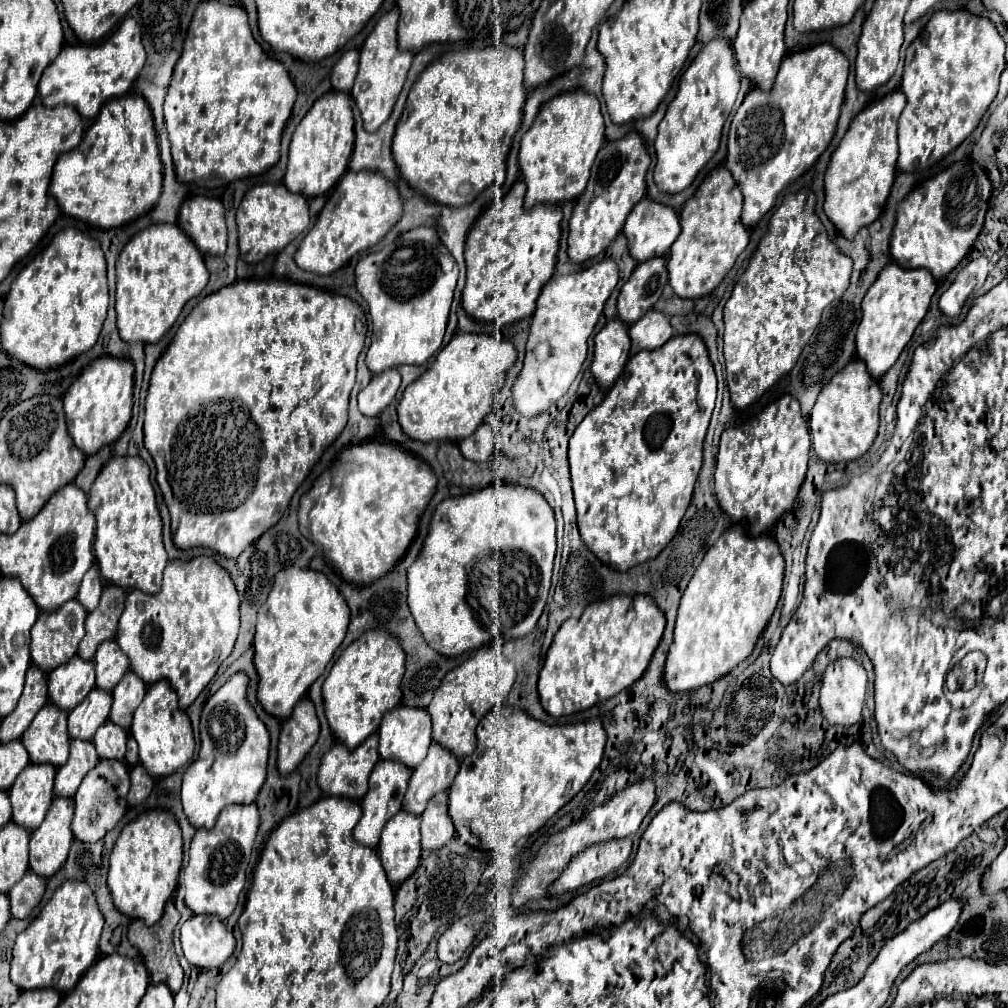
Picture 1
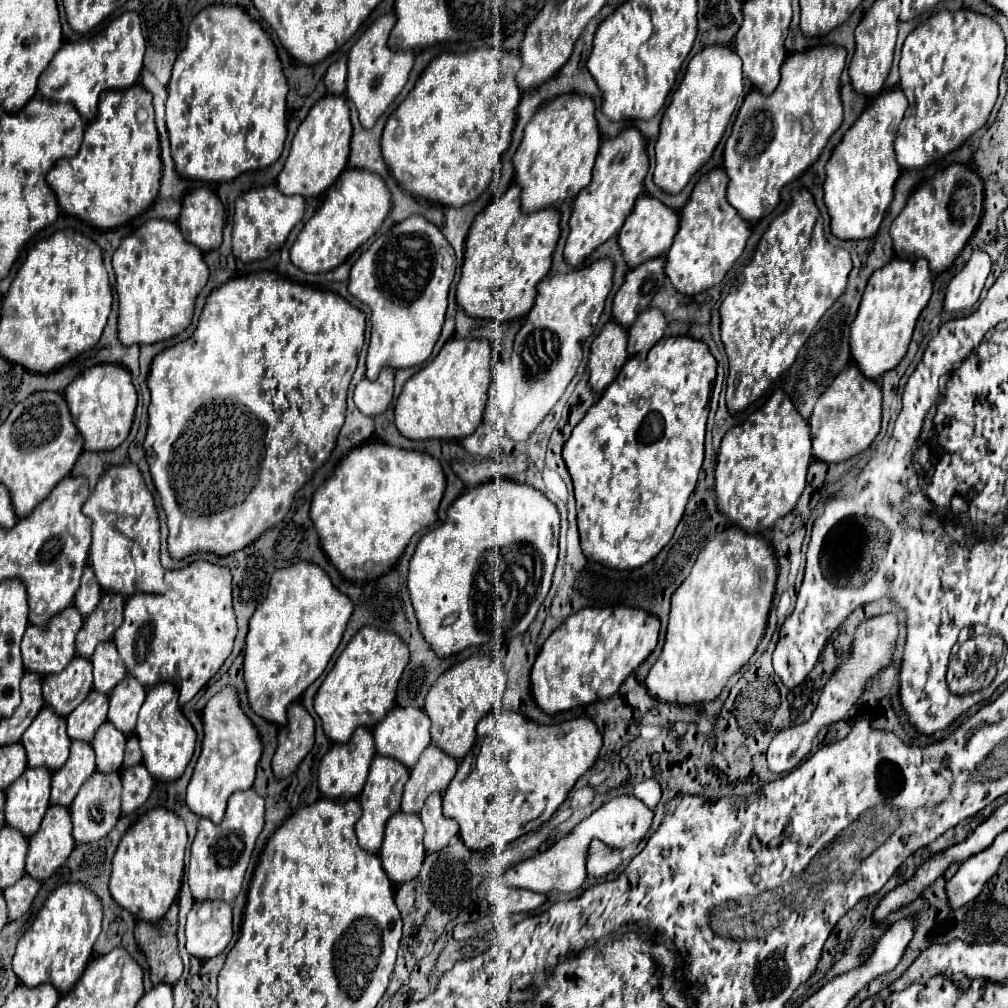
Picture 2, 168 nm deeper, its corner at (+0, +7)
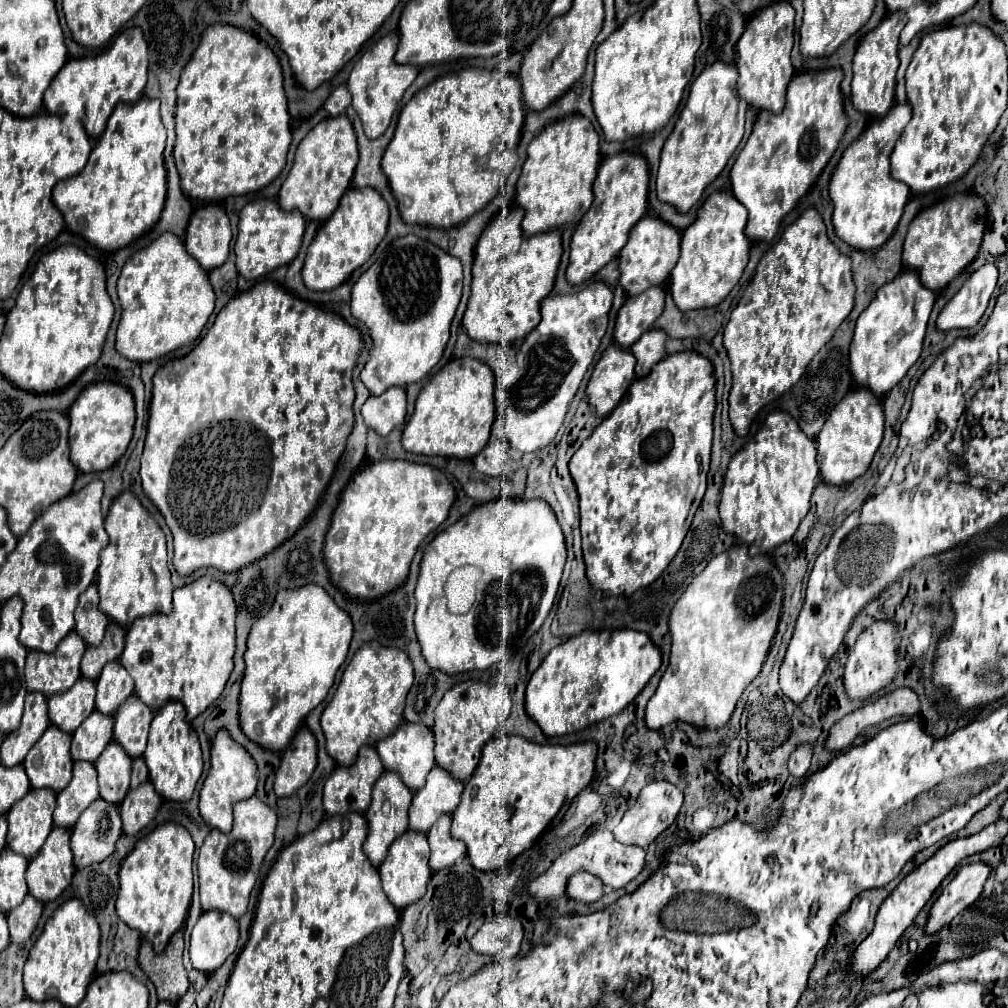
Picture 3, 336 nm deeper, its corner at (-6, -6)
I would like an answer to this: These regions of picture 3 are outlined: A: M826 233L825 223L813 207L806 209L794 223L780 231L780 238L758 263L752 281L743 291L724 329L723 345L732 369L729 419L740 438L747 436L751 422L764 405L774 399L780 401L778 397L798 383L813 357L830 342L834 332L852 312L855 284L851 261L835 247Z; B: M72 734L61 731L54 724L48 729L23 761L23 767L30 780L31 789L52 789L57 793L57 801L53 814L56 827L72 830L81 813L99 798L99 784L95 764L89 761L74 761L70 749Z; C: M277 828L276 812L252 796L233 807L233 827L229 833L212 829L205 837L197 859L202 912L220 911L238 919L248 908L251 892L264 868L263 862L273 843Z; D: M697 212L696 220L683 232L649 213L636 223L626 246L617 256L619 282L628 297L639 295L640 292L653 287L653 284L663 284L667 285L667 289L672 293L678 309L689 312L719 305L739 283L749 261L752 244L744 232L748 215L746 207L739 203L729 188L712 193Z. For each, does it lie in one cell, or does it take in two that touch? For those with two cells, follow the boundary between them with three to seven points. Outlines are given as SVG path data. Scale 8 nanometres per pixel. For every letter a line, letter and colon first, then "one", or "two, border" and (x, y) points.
A: one
B: two, border (74, 761), (69, 782), (57, 794)
C: one
D: two, border (681, 232), (679, 255), (670, 271), (667, 285)

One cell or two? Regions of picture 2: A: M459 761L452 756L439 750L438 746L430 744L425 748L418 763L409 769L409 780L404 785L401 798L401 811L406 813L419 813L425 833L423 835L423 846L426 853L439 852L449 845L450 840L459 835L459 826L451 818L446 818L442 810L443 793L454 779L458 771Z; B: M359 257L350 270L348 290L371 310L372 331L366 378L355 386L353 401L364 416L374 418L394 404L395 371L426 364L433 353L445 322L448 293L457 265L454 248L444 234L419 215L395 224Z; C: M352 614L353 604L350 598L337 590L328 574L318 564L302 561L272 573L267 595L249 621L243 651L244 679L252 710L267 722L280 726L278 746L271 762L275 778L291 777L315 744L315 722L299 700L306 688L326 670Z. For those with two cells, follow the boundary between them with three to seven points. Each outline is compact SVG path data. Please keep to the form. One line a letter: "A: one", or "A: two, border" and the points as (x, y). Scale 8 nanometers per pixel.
A: two, border (442, 793), (440, 791), (433, 791), (425, 799), (419, 812)
B: two, border (395, 370), (385, 365), (377, 373), (376, 377), (373, 379), (366, 378)
C: two, border (298, 701), (292, 702), (286, 708), (286, 722), (280, 726)

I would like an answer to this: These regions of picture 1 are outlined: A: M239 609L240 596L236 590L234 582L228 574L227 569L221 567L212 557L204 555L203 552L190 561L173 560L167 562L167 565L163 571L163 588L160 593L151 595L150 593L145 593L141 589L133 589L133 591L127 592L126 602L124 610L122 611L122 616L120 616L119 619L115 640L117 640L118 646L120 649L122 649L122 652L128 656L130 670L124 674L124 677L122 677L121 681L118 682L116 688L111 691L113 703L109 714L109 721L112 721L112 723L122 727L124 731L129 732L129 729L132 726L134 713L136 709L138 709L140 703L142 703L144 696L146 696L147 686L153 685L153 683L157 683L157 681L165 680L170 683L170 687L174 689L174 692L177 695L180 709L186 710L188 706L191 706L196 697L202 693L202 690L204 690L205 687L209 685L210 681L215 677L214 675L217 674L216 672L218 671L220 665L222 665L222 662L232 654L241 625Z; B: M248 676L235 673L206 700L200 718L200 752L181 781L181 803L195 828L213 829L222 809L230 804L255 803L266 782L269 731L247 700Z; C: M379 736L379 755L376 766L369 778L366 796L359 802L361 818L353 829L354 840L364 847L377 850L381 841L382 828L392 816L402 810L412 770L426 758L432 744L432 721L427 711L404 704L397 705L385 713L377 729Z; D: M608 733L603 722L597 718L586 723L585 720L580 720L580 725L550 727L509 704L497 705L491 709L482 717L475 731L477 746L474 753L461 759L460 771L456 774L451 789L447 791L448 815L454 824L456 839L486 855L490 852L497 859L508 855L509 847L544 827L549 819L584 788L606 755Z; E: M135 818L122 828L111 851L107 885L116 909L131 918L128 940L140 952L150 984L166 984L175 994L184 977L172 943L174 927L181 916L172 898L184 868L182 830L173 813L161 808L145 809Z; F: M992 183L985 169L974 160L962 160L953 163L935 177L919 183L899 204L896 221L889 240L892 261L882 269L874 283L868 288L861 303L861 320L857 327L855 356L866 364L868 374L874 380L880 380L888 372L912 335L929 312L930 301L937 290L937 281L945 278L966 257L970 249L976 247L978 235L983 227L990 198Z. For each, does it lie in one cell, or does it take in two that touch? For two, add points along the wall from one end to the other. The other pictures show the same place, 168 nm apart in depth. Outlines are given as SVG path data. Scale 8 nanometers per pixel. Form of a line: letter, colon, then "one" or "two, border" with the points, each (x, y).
A: two, border (130, 669), (138, 678), (146, 686)
B: one
C: two, border (381, 759), (397, 760), (411, 770)
D: one
E: two, border (171, 899), (164, 905), (159, 919), (152, 924), (148, 925), (140, 918), (131, 920)
F: two, border (892, 261), (897, 262), (902, 267), (923, 267), (936, 281)

